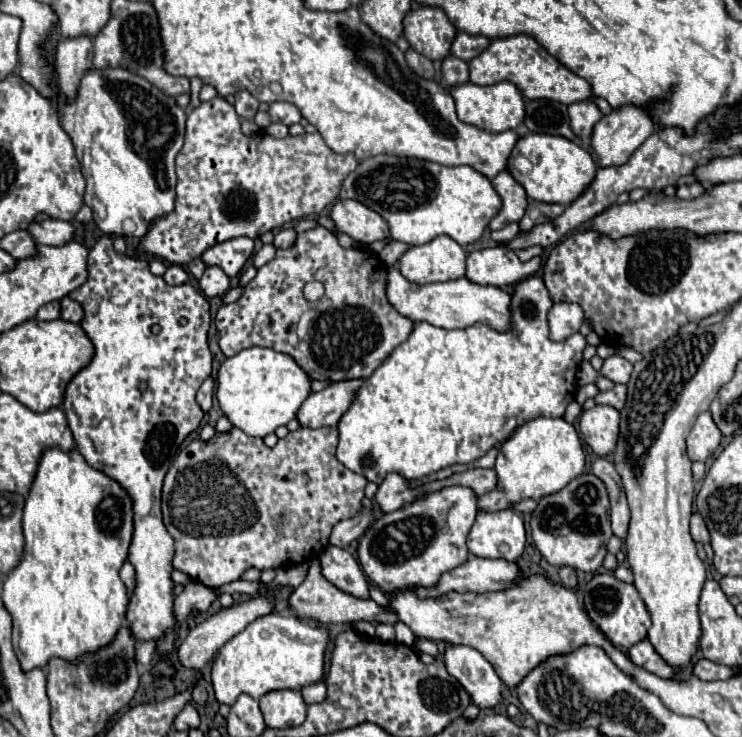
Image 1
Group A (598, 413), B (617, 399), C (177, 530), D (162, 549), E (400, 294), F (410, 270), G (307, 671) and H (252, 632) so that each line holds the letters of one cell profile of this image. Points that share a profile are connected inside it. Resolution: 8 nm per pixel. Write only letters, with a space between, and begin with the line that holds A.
A
B
C
D
E
F
G H

